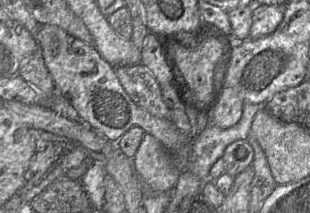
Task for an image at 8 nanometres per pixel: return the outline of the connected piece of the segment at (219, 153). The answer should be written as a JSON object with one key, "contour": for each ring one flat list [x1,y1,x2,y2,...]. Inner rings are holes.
{"contour":[[245,102,239,121,229,127,220,128,213,124,193,138,189,155,189,169,202,181,208,180,214,162,223,156,226,147,232,142,247,139,254,116,263,105]]}

